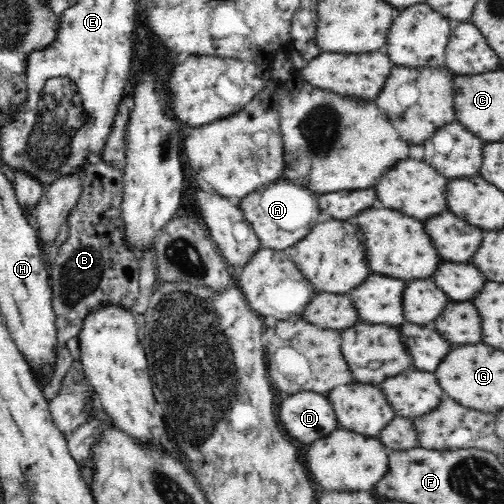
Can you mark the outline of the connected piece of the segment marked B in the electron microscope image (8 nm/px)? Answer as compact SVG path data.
M101 158L87 165L86 176L82 180L82 192L78 202L67 216L69 236L59 246L55 265L51 268L50 281L53 293L53 308L56 314L56 327L58 327L59 348L65 348L67 341L80 335L84 320L94 315L103 307L112 305L122 307L128 311L134 308L140 296L139 276L141 252L132 249L126 233L126 223L122 219L123 201L123 167L122 165L108 164Z

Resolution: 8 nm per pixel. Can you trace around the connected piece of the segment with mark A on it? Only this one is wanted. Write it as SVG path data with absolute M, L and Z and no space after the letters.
M285 178L278 180L278 182L274 181L274 184L266 185L263 188L264 190L260 188L240 200L243 215L252 224L263 248L282 251L295 246L318 222L318 216L321 212L318 202L320 194L310 192L304 184Z

